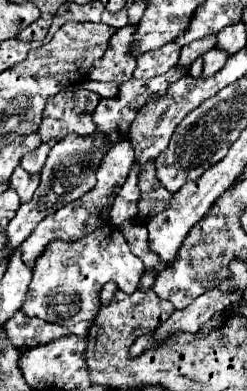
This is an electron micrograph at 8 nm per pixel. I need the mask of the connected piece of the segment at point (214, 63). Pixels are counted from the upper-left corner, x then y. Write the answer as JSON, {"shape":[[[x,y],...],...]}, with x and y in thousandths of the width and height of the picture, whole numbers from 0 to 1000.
{"shape":[[[858,123],[858,128],[834,133],[818,148],[826,148],[826,184],[818,184],[826,199],[866,194],[866,189],[915,164],[915,153],[923,153],[915,133],[899,133],[891,123]]]}

